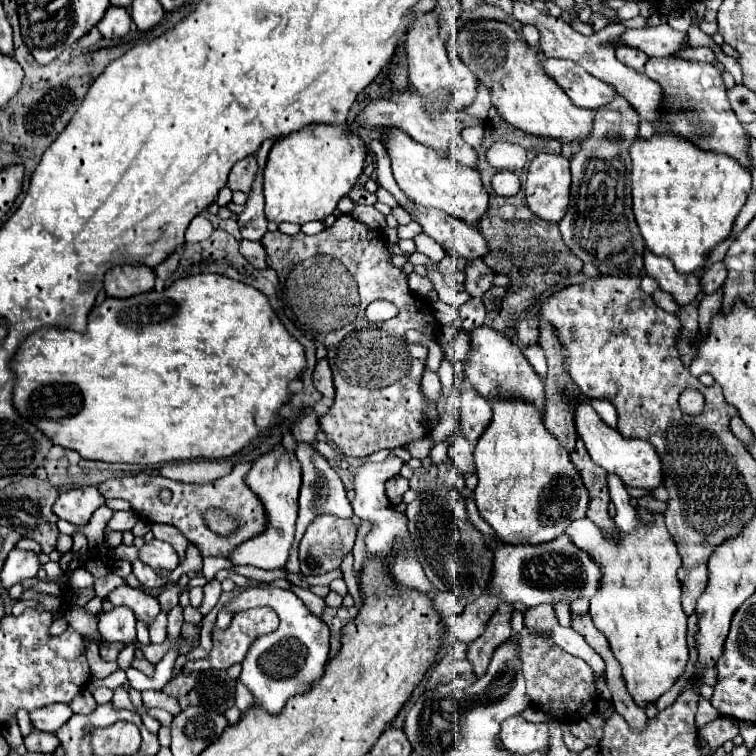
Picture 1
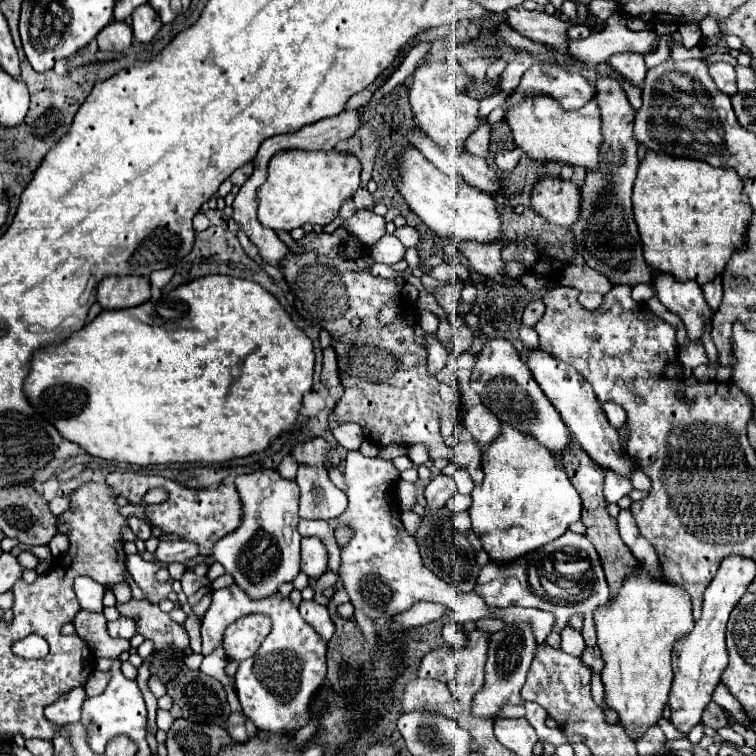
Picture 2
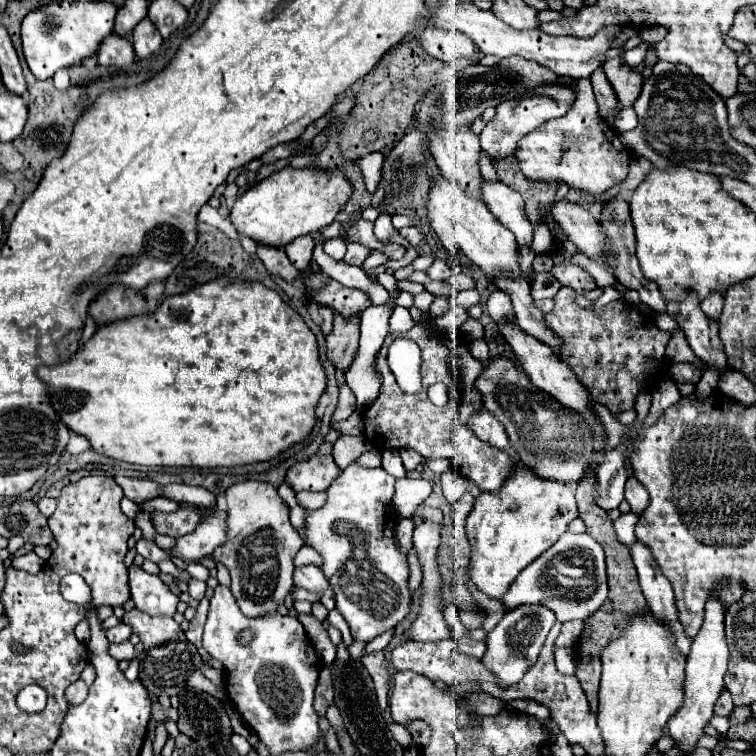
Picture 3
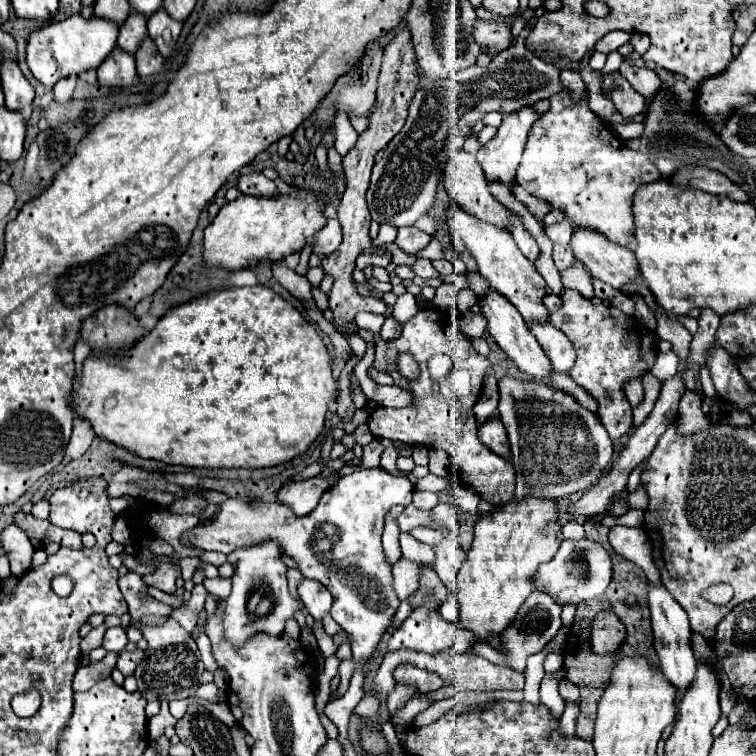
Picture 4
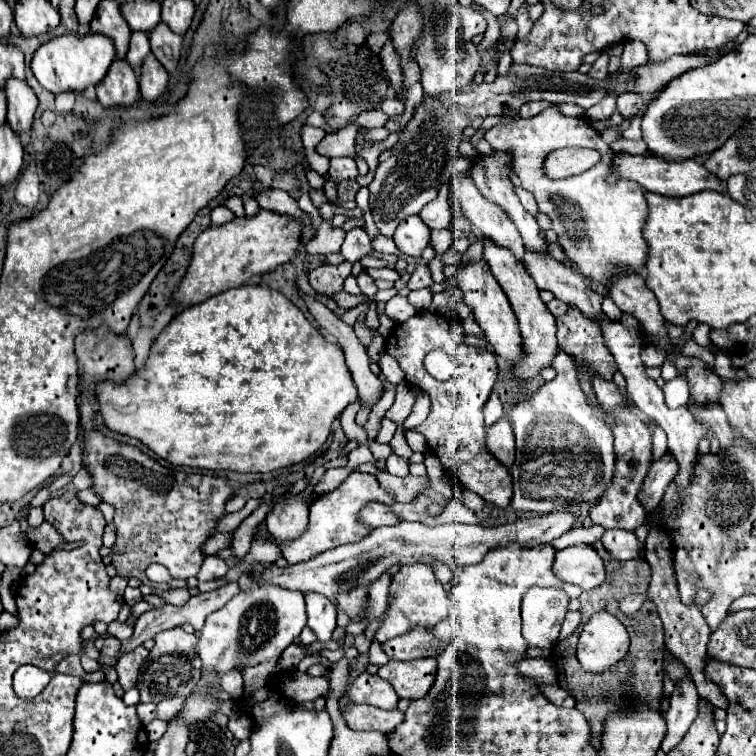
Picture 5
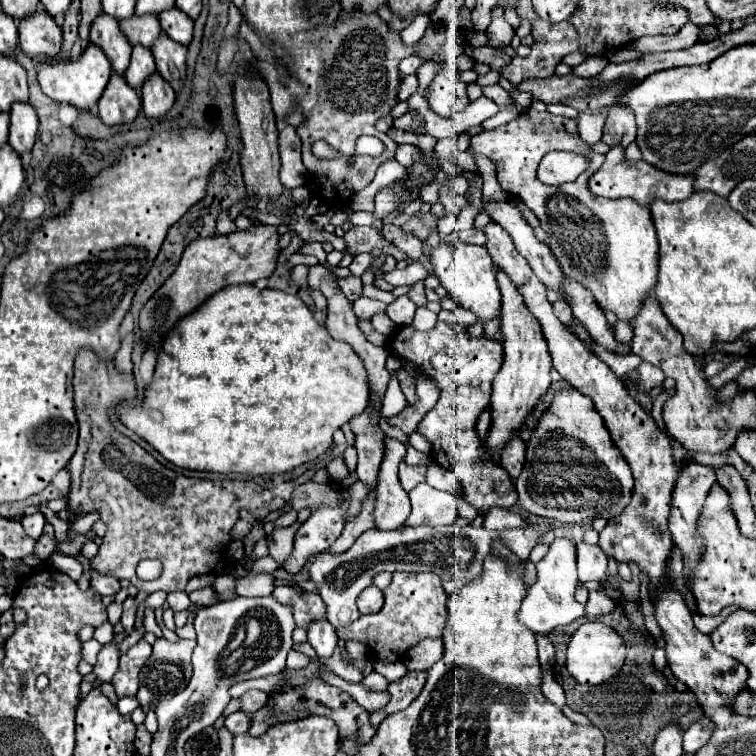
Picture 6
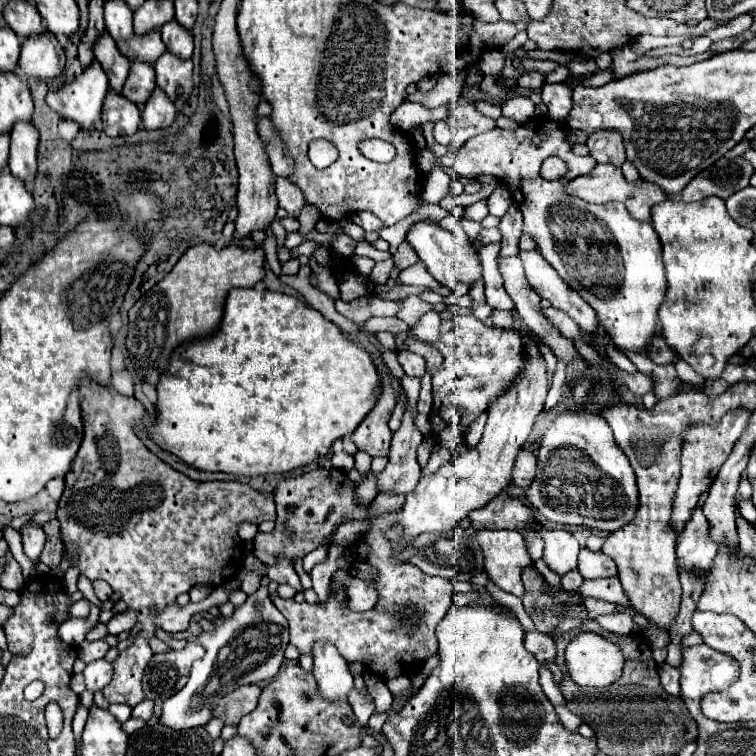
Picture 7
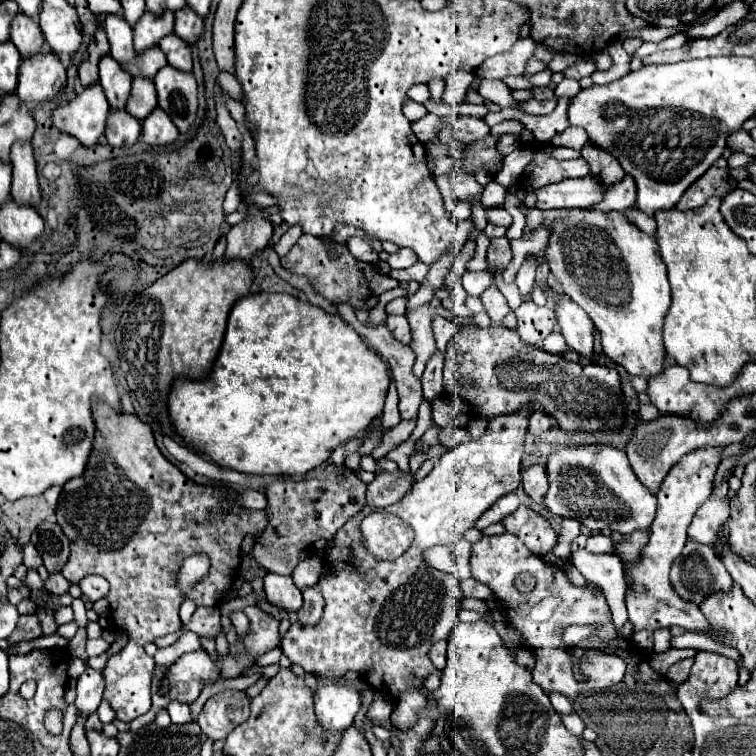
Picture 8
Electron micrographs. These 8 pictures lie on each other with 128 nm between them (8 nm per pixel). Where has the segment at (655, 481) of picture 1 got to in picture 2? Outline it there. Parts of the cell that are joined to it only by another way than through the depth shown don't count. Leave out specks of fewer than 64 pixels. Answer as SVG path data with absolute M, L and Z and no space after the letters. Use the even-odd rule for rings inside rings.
M528 350L526 366L530 368L530 372L532 372L534 380L538 382L538 386L542 388L542 392L546 392L548 400L558 408L558 412L564 418L564 422L568 424L570 432L576 436L576 440L588 452L588 456L594 462L598 462L600 466L612 468L620 476L630 476L634 460L624 454L616 428L608 422L604 410L600 408L600 402L596 400L592 386L576 372L576 368L556 360L554 356L550 356L548 352L542 352L542 350Z

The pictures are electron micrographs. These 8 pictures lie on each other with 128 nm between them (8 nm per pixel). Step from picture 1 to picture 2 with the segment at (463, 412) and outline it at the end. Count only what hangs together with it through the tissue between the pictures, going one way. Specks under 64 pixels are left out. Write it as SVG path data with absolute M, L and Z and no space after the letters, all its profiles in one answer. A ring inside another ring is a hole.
M484 404L472 406L466 416L464 416L464 426L466 430L472 434L472 438L480 444L480 446L488 446L492 444L500 434L502 434L502 424L500 420L488 410L484 408Z

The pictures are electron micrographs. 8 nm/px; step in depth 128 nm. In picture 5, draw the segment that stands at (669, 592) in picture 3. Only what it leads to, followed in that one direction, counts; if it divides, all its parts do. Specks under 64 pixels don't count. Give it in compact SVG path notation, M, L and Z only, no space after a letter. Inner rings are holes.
M664 664L664 670L670 678L678 680L676 690L672 692L672 698L670 698L670 708L664 714L666 734L660 744L660 750L668 754L672 748L676 748L680 744L680 740L688 732L690 724L698 716L700 696L696 692L694 684L690 682L690 674L684 664Z

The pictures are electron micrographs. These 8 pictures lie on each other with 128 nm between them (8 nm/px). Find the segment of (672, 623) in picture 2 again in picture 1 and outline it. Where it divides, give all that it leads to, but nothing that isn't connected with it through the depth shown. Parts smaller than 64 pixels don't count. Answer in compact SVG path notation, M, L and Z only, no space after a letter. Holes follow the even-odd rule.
M660 516L654 524L642 524L628 536L620 534L618 540L606 538L588 518L572 522L566 534L602 568L600 592L590 598L590 616L620 662L632 700L638 708L648 708L676 684L688 662L686 614L680 604L682 582L678 578L682 558L676 542Z

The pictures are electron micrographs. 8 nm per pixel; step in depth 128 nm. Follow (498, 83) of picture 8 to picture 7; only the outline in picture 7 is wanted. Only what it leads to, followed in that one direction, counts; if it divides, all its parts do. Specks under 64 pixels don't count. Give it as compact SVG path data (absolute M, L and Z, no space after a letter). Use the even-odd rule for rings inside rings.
M487 48L480 60L479 69L485 75L500 74L504 65L506 57L502 54L500 48ZM516 96L516 98L508 98L504 104L502 104L502 114L506 118L512 118L516 120L518 124L526 124L528 120L532 120L536 114L534 114L534 102L530 98L522 98L522 96Z

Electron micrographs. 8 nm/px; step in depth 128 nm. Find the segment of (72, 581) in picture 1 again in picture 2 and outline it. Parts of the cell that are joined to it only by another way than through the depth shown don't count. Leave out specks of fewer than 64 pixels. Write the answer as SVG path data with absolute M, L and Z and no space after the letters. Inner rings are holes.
M78 576L74 580L74 592L76 598L82 606L82 610L86 612L102 612L102 596L104 596L104 586L96 584L96 580L88 578L88 576Z

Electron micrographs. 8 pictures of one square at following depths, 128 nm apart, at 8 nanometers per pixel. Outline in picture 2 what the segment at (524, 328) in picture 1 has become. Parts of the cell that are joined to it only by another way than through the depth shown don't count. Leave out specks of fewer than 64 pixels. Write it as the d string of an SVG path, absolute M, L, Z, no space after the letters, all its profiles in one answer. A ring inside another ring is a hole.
M532 300L532 302L528 302L528 306L526 306L526 310L524 310L524 318L522 318L522 322L526 324L526 326L534 326L542 316L544 316L544 302L542 300Z

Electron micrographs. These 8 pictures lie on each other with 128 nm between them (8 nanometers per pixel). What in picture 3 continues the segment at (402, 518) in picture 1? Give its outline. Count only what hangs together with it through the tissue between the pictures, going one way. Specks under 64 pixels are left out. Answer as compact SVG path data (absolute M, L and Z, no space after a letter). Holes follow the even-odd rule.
M352 462L328 488L328 498L324 506L316 510L306 510L304 526L298 530L302 542L312 546L322 556L322 572L328 578L334 598L336 610L344 616L350 626L352 638L356 642L372 642L376 636L396 628L404 620L410 610L410 592L408 592L408 562L398 552L394 542L394 522L396 510L392 504L392 496L396 490L396 478L390 476L382 468L362 468Z

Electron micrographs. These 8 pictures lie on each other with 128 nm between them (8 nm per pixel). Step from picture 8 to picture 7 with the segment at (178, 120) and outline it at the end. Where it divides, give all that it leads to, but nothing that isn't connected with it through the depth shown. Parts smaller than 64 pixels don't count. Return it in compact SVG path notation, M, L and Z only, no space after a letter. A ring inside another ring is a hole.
M164 52L154 64L158 88L172 100L178 112L184 110L184 104L192 96L192 60L180 60L170 52Z

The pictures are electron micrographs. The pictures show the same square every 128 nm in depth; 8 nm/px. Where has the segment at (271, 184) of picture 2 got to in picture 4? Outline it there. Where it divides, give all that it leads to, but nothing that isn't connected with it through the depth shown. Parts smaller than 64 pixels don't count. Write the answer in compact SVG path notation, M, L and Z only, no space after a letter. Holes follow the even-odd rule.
M298 190L302 200L294 194L278 196L278 198L254 198L240 196L234 202L228 202L220 208L218 216L204 230L204 264L220 270L244 270L252 268L252 262L278 262L288 254L300 252L306 246L306 238L316 234L326 218L322 214L324 200L310 192Z

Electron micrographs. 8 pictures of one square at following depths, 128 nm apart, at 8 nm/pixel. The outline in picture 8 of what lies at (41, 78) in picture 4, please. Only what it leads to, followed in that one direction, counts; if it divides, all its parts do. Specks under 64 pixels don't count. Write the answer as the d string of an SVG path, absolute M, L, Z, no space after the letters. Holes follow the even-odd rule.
M94 84L72 102L68 102L68 106L56 108L52 120L62 134L70 134L78 138L82 146L92 148L104 136L108 114L110 106L106 102L106 96L100 84Z

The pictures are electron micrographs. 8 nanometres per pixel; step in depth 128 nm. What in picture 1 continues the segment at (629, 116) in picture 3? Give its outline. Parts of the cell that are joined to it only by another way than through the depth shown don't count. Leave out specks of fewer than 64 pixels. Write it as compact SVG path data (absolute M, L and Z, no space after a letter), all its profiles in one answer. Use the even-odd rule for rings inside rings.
M514 2L514 18L526 26L534 26L540 32L540 50L550 56L550 58L564 58L564 60L572 60L578 66L582 66L588 74L600 78L602 82L610 84L616 88L616 92L620 96L624 96L632 108L640 114L642 120L648 122L656 122L658 116L658 108L660 108L660 86L652 80L648 80L648 76L620 64L614 56L614 48L604 48L604 40L608 40L608 36L616 36L616 32L624 32L624 24L622 22L606 26L604 30L594 32L592 36L582 36L578 34L574 28L570 28L562 18L554 18L550 14L542 14L538 12L532 4L526 2Z

